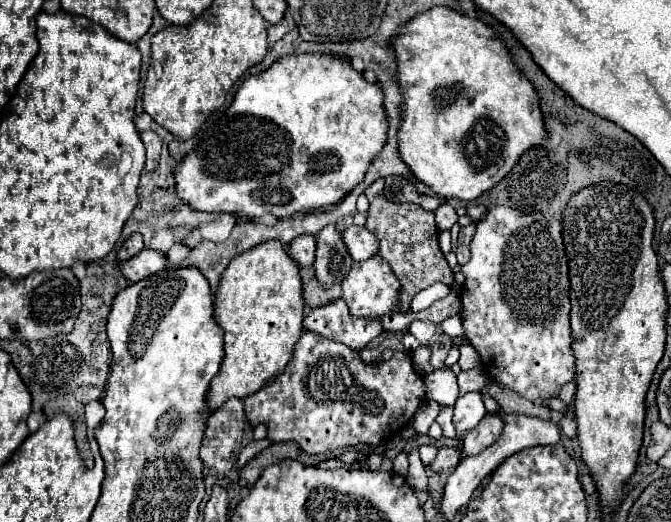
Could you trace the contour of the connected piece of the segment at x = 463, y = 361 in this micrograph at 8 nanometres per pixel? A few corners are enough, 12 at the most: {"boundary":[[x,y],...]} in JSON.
{"boundary":[[465,343],[459,357],[461,369],[479,365],[479,353]]}

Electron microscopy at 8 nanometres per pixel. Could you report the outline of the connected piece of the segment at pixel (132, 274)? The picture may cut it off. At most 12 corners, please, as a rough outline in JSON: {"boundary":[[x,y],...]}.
{"boundary":[[155,249],[121,263],[129,283],[167,269],[167,255]]}

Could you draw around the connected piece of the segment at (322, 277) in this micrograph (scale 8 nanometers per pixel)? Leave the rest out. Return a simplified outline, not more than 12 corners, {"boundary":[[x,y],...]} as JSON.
{"boundary":[[335,225],[317,235],[315,277],[319,285],[341,283],[351,257]]}

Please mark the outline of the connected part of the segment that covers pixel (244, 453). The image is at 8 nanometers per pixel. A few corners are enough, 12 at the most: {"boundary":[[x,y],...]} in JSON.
{"boundary":[[269,439],[251,441],[237,459],[237,469],[243,469],[259,451],[271,445]]}

